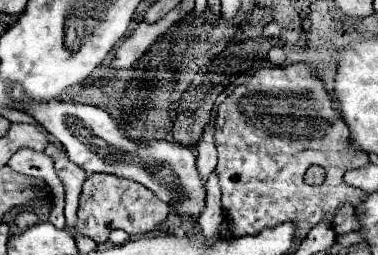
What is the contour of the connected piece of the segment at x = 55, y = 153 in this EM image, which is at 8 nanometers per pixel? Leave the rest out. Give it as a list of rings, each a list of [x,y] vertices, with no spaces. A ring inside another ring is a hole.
[[[49,144],[45,148],[45,154],[53,158],[55,162],[55,170],[57,170],[57,176],[61,178],[63,182],[63,188],[65,188],[65,222],[67,222],[67,230],[75,236],[75,220],[77,220],[77,198],[81,194],[81,186],[87,178],[87,174],[77,166],[73,164],[65,150],[61,146],[55,146],[55,144]]]

